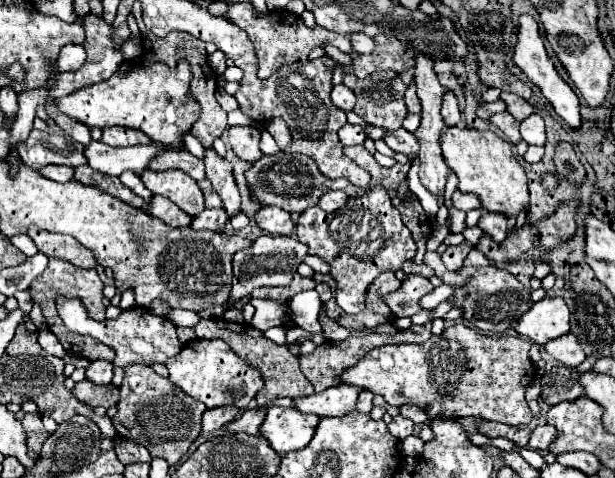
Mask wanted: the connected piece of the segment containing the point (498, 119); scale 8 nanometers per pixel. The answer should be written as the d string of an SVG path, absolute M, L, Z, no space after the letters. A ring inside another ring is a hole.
M506 111L504 113L496 113L496 115L490 117L490 123L496 125L510 139L510 143L516 145L520 141L520 131L518 131L520 123L510 113L506 113Z

